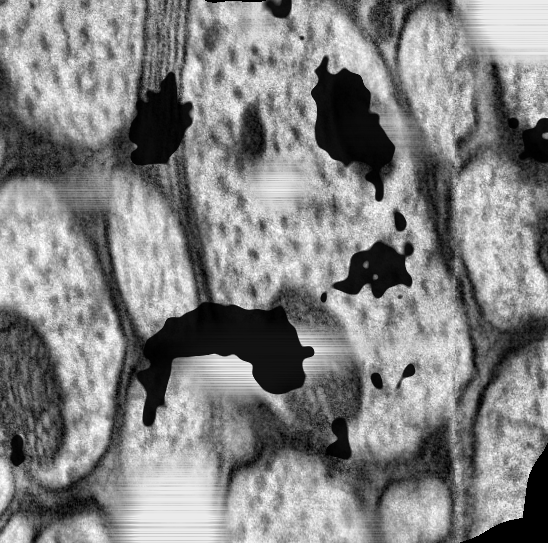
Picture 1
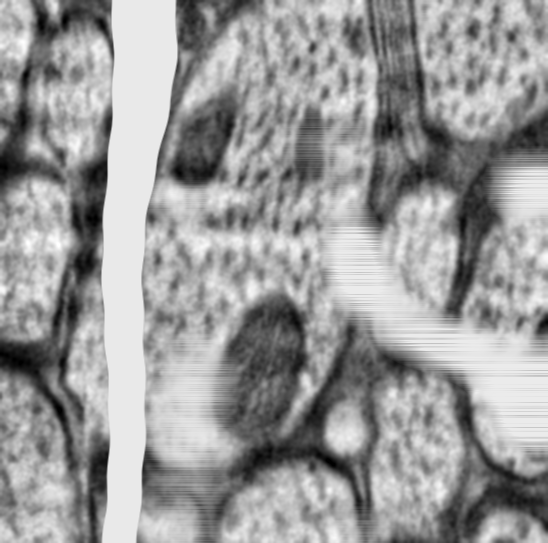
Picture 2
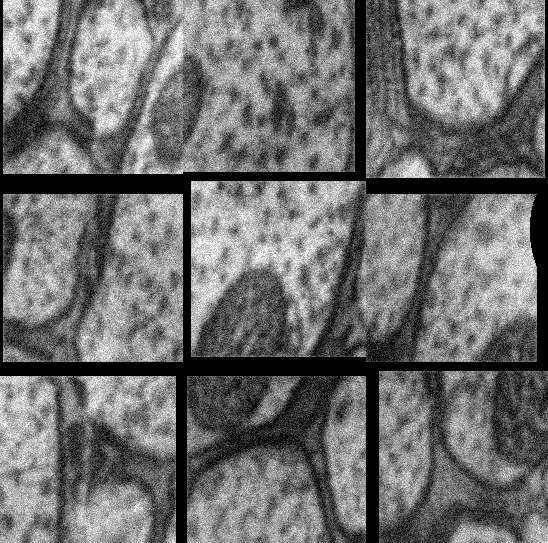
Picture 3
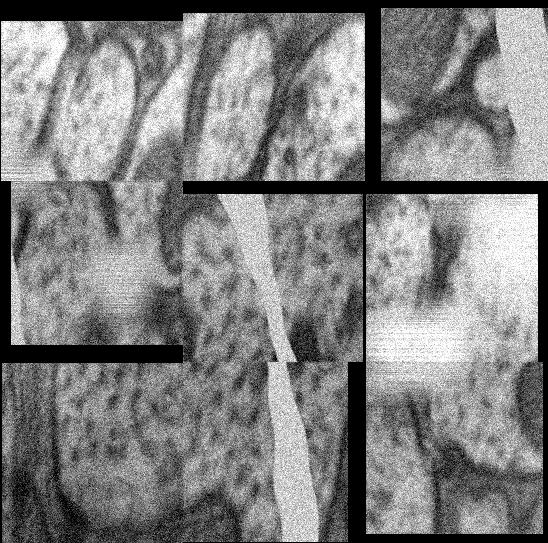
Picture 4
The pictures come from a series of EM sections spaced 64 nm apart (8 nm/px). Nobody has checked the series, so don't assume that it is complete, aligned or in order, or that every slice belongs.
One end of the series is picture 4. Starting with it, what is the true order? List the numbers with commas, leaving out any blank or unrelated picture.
4, 2, 1, 3

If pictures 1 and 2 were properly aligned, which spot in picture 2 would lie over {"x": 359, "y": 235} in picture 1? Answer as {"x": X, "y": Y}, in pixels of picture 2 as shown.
{"x": 206, "y": 239}

